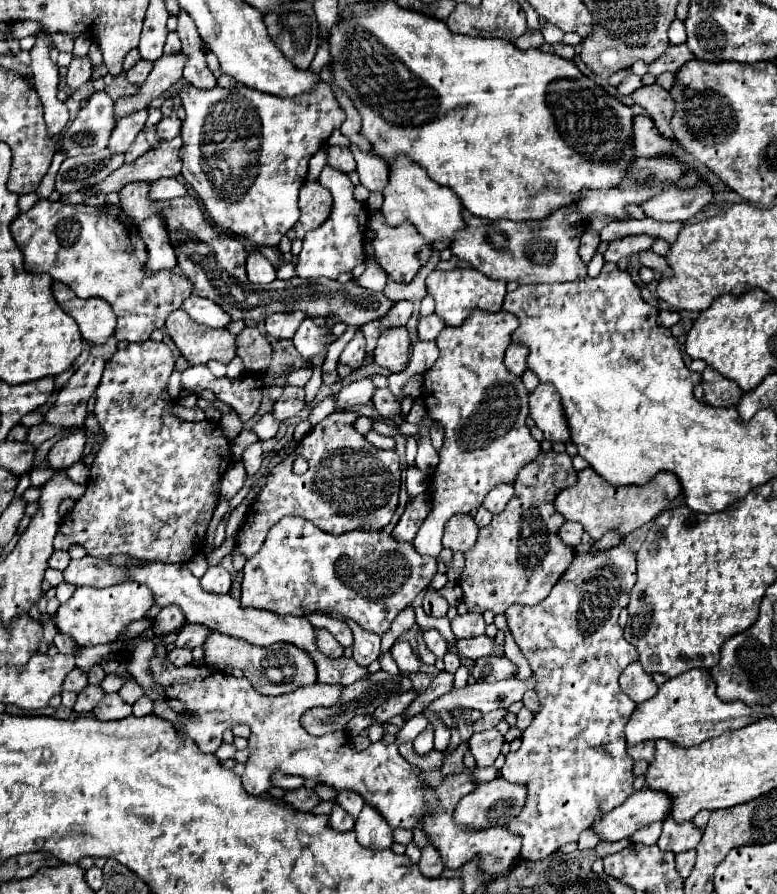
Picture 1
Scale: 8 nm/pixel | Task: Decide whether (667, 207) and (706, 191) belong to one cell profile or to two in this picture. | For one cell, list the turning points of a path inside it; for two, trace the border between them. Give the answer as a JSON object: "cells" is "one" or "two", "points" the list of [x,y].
{"cells":"one","points":[[687,197]]}

